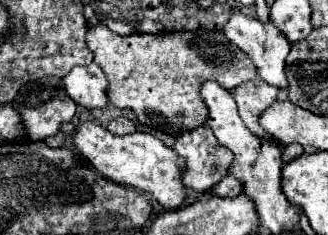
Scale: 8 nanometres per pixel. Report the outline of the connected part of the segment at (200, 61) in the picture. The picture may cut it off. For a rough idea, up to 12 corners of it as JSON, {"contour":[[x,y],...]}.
{"contour":[[88,29],[110,103],[174,137],[214,79],[258,79],[222,33]]}

